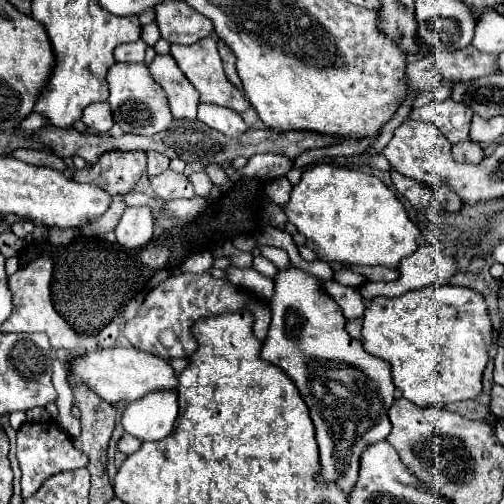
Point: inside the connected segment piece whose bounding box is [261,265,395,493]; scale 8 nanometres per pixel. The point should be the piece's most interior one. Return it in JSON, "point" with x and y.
{"point":[348,392]}

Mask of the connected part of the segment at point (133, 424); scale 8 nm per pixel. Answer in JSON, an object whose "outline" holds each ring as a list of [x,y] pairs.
{"outline":[[[151,391],[149,395],[125,405],[121,425],[125,433],[141,441],[167,437],[177,419],[177,391]]]}

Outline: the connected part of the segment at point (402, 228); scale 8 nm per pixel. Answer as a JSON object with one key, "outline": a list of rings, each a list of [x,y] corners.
{"outline":[[[315,165],[303,171],[301,181],[293,187],[291,199],[285,203],[283,213],[287,219],[297,227],[299,233],[307,237],[307,247],[317,253],[317,259],[327,263],[341,263],[341,265],[383,265],[389,269],[397,269],[403,257],[409,257],[419,247],[421,231],[409,219],[403,203],[399,197],[387,189],[381,179],[375,175],[361,173],[357,169],[347,167],[333,167],[333,165]]]}

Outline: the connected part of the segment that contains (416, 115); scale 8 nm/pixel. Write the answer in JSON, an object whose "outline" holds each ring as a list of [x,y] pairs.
{"outline":[[[445,99],[445,101],[431,101],[419,109],[411,109],[407,119],[427,121],[435,125],[437,131],[441,131],[451,143],[461,143],[469,139],[471,117],[473,111],[469,111],[469,107],[453,99]]]}

